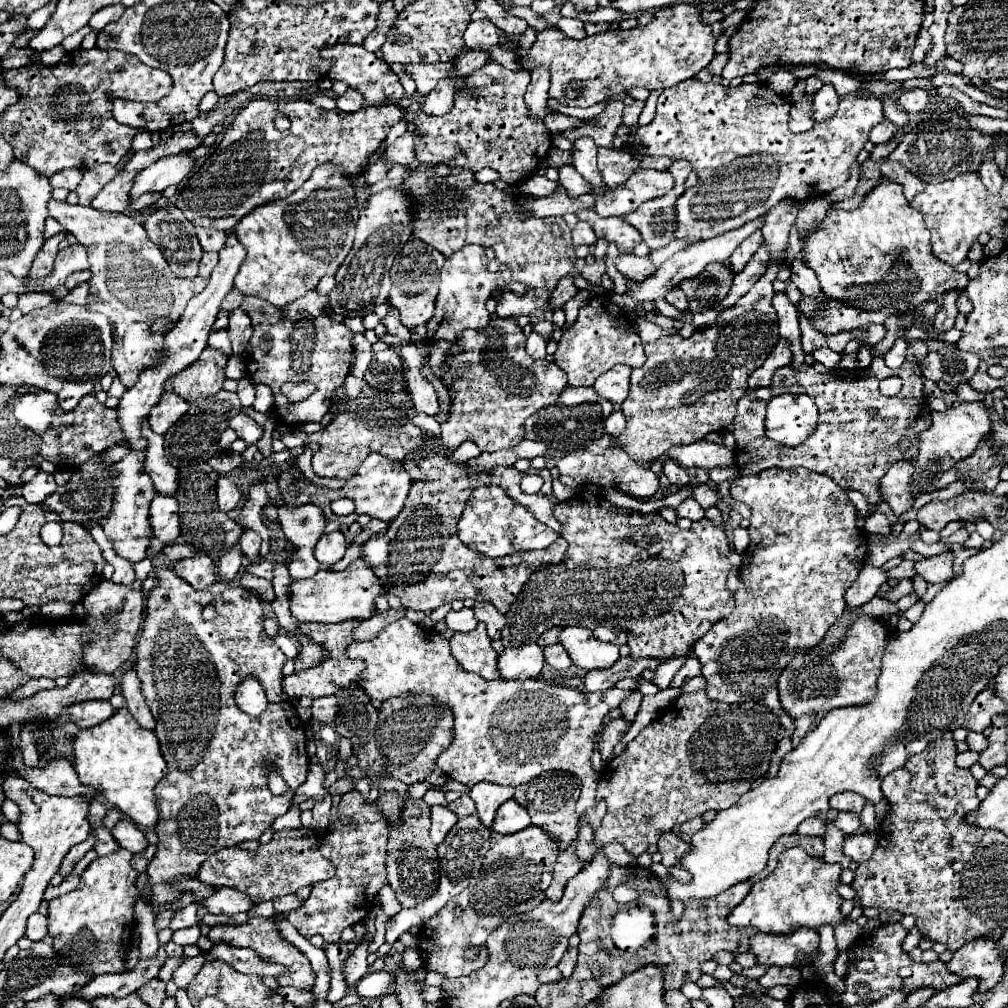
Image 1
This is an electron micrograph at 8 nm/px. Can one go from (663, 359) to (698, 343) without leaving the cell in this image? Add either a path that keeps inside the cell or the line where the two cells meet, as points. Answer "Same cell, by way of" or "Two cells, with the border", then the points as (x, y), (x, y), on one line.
Same cell, by way of (683, 358)

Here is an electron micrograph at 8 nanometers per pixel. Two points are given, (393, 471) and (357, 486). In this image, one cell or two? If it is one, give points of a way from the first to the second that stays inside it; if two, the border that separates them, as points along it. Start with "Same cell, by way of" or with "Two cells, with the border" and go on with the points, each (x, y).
Same cell, by way of (375, 479)

